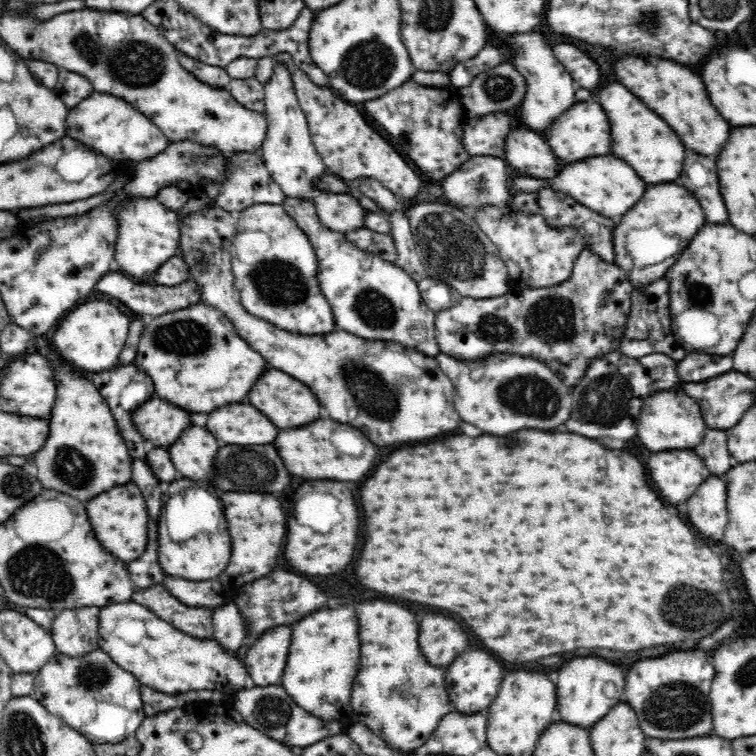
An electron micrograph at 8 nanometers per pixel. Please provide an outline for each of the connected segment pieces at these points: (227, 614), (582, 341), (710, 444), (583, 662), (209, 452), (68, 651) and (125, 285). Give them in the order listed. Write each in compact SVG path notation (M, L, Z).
M225 602L222 606L212 609L213 639L230 652L237 651L247 637L245 618L238 605Z
M585 248L574 261L569 279L557 286L546 288L515 288L496 298L470 298L462 300L450 309L442 310L434 321L439 349L462 360L482 360L490 354L508 352L532 357L543 362L571 389L584 376L586 368L596 356L610 354L620 346L621 338L631 310L632 282L628 281L614 262L602 260L592 250Z
M710 428L706 432L706 436L702 438L702 442L696 448L693 448L714 476L722 476L734 466L734 457L726 448L726 442L724 430L716 432L716 430Z
M578 658L566 662L558 672L558 712L562 722L576 726L592 726L608 714L612 706L624 702L624 672L600 658Z
M188 426L182 438L166 449L176 470L186 478L208 480L215 473L214 458L218 452L218 442L202 426Z
M80 606L74 610L60 610L50 630L59 654L74 658L100 648L97 634L101 609Z
M118 269L104 274L95 288L108 294L108 296L112 296L112 298L116 298L116 300L120 300L120 302L124 302L128 308L134 310L134 313L142 315L142 318L146 315L158 317L176 310L183 310L202 300L202 288L198 287L196 281L192 281L190 278L177 286L138 283L128 279L122 273L118 273Z

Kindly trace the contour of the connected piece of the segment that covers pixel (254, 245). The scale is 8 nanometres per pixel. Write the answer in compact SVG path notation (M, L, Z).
M253 204L237 213L232 238L231 267L234 285L247 314L262 318L288 333L303 335L326 334L336 330L332 306L326 301L317 279L317 258L313 246L297 222L279 204Z

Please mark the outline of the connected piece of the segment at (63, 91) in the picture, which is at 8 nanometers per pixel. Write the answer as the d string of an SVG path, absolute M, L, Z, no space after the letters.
M59 69L58 74L58 82L52 91L69 109L78 106L95 91L90 80L81 74L66 69Z

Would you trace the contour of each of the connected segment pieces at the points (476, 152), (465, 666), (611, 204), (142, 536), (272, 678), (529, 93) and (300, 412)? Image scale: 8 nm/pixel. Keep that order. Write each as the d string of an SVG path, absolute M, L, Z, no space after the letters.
M492 112L467 120L463 145L472 156L500 156L504 154L506 135L515 127L512 118L505 112Z
M470 650L460 654L446 670L446 688L453 702L454 710L458 712L478 713L478 710L485 712L486 708L492 704L492 700L498 694L498 688L502 684L502 676L504 676L504 668L500 666L500 662L496 658L492 658L490 654L482 652L482 650Z
M600 156L600 158L590 158L584 162L568 164L549 181L542 181L521 174L521 176L513 179L511 187L516 192L538 192L542 188L551 188L555 192L562 192L571 196L575 201L606 218L625 215L642 198L642 194L646 190L644 180L626 162L622 162L614 156Z
M129 482L115 486L112 490L108 489L108 492L100 493L92 500L86 501L86 510L88 510L87 515L90 524L96 532L96 538L118 560L131 563L146 548L146 542L148 542L148 536L146 536L148 509L138 485Z
M291 625L274 626L262 633L246 650L243 662L251 685L280 684L287 663L291 634Z
M492 34L488 40L488 46L506 50L509 56L508 62L525 78L526 94L520 103L520 114L522 122L530 124L530 128L547 129L552 125L552 120L557 120L564 110L568 110L576 102L574 80L554 56L552 46L546 42L542 34L516 34L510 38Z
M266 370L266 374L254 384L254 390L250 390L248 402L266 414L278 428L298 428L320 418L320 404L314 394L302 382L296 382L280 370Z

